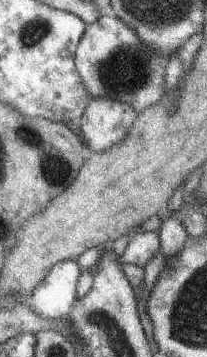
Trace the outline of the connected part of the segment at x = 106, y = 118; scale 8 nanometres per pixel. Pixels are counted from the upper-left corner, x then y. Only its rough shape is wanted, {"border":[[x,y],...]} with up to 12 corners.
{"border":[[107,97],[90,100],[80,139],[99,153],[123,141],[138,113]]}

